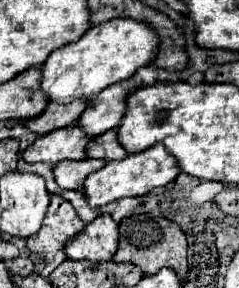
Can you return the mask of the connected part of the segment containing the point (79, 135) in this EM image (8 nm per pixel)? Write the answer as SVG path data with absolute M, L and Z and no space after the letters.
M80 126L60 128L50 132L48 136L40 136L28 152L24 152L24 160L30 164L34 162L50 162L58 164L62 160L84 160L86 158L86 144L92 140Z

